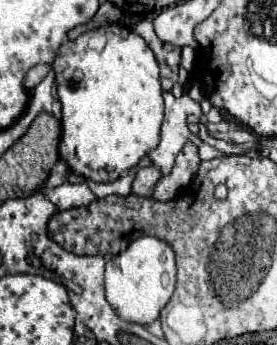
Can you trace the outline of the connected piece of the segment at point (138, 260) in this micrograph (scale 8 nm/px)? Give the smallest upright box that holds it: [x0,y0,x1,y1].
[105,236,175,326]

